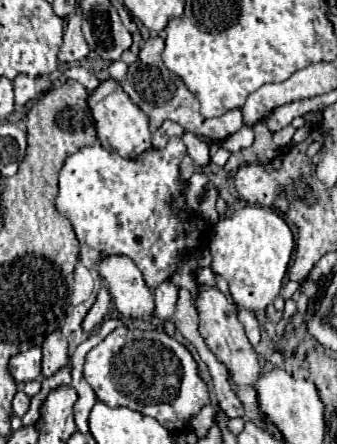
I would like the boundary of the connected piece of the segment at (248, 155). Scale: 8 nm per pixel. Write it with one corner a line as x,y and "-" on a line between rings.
258,121
254,125
254,133
256,133
256,139
250,147
231,154
224,166
226,171
238,169
244,163
266,163
278,155
280,149
272,141
272,131
266,127
264,121

